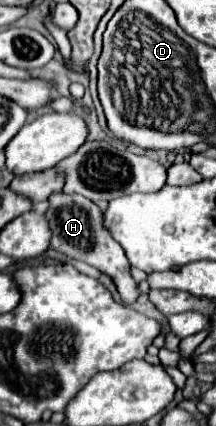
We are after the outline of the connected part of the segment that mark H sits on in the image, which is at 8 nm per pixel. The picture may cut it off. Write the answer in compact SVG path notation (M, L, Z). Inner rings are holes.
M54 192L54 196L50 196L48 202L50 202L50 208L46 212L46 220L52 230L50 246L58 252L64 252L64 254L68 254L76 260L82 260L82 262L98 268L100 272L108 274L116 282L122 302L126 302L126 304L134 302L138 298L138 284L130 276L130 264L126 260L126 254L122 252L122 246L118 242L114 242L110 232L106 232L106 228L102 226L104 212L94 202L90 202L78 194L70 196L64 192Z

